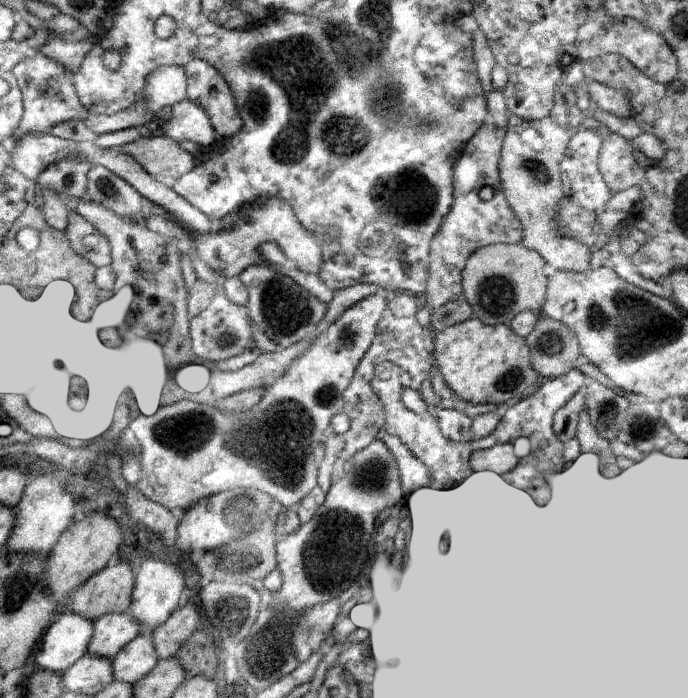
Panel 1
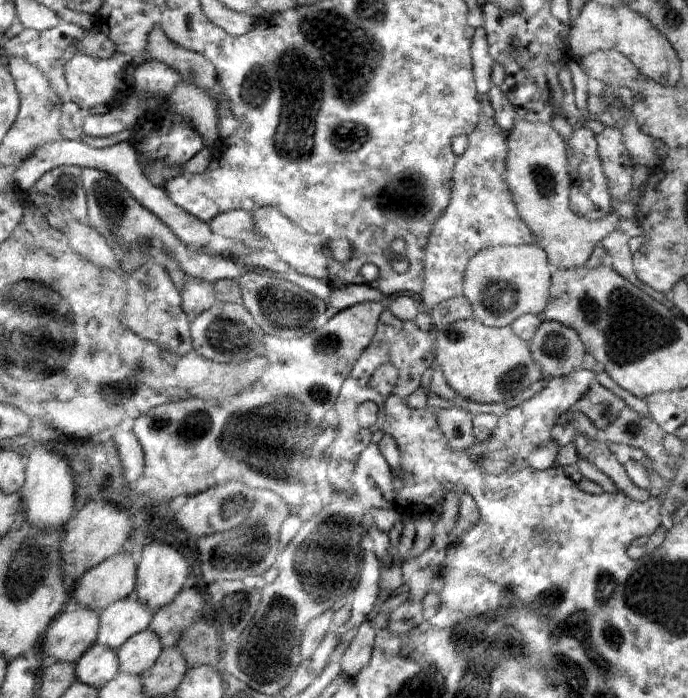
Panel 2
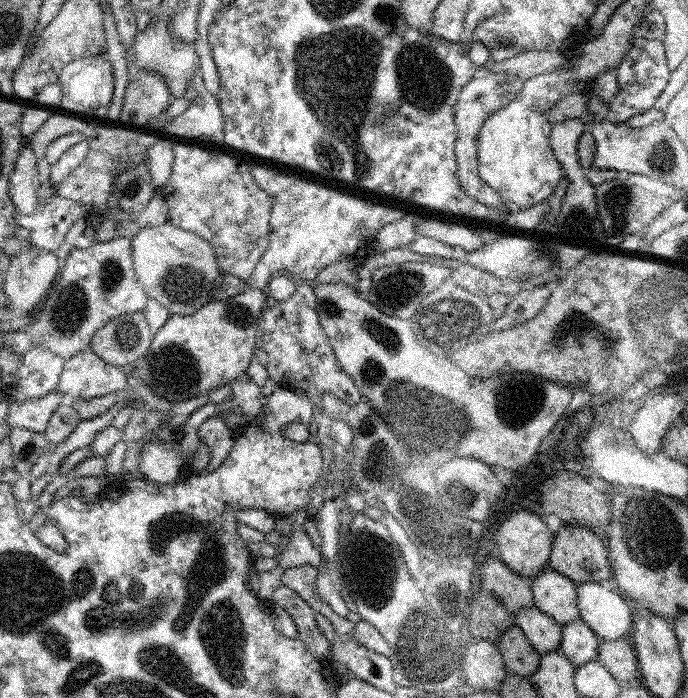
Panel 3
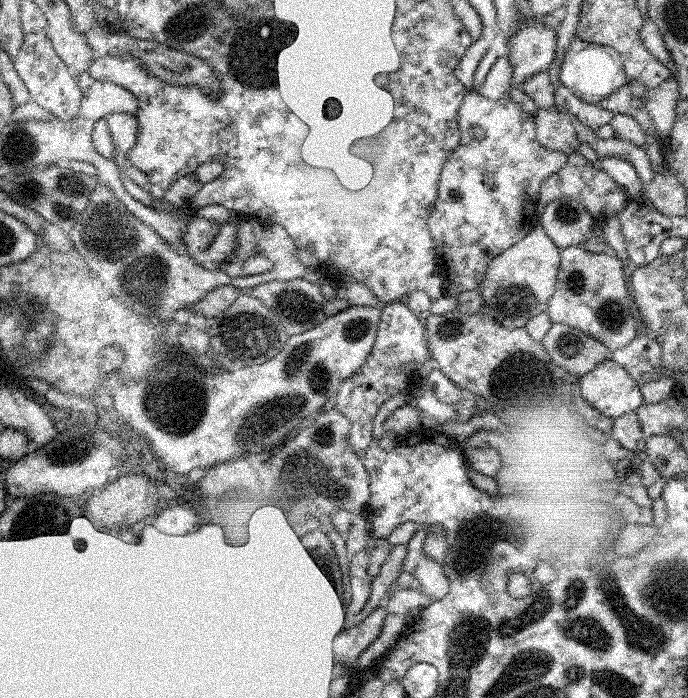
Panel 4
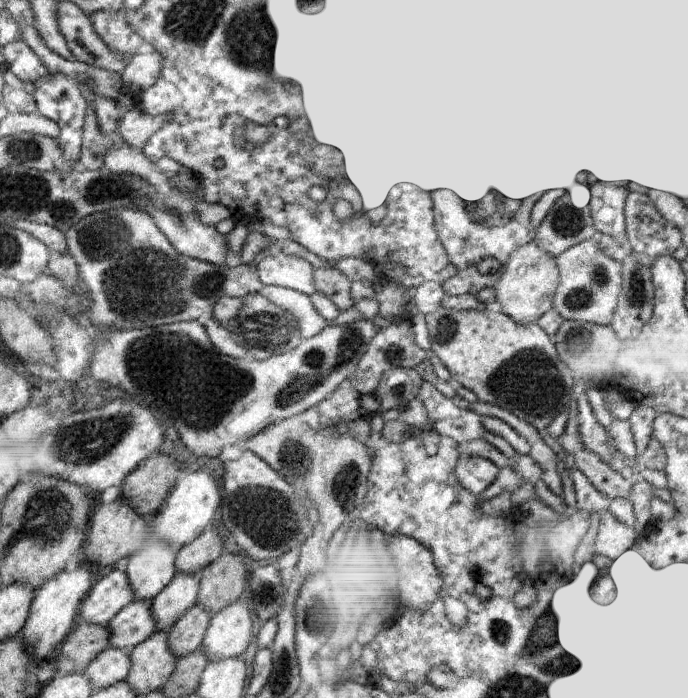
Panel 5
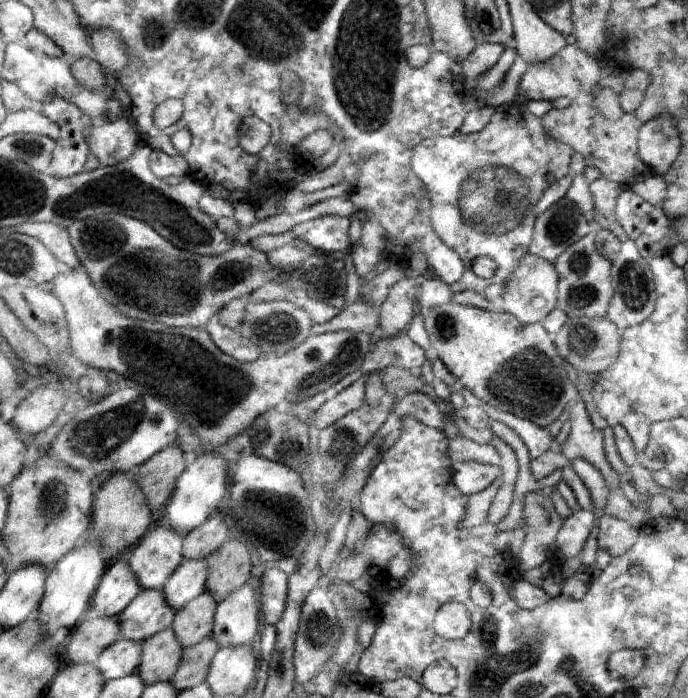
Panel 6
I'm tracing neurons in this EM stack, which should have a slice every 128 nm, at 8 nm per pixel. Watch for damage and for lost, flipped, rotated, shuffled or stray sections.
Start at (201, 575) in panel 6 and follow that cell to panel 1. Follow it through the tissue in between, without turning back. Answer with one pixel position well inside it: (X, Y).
(138, 659)

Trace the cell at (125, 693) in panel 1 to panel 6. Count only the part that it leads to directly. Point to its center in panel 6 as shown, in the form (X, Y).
(163, 653)

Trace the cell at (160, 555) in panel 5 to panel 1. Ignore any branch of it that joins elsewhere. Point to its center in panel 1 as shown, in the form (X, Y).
(112, 632)

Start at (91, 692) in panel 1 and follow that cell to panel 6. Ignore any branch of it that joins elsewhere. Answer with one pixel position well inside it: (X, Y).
(149, 613)

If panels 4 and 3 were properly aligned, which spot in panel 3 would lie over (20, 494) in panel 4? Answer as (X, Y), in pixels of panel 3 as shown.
(669, 484)

